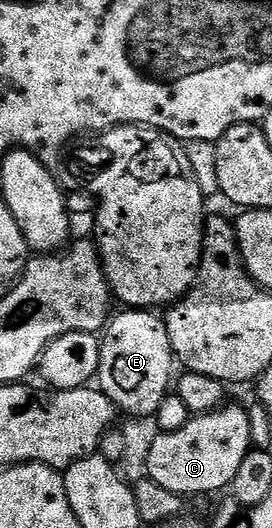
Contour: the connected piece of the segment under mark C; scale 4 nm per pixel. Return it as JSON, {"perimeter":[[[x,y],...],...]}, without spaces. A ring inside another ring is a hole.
{"perimeter":[[[225,405],[210,415],[194,415],[177,431],[166,431],[155,436],[148,451],[147,478],[162,489],[181,497],[212,495],[215,491],[231,488],[243,458],[253,450],[250,417],[242,406]]]}

